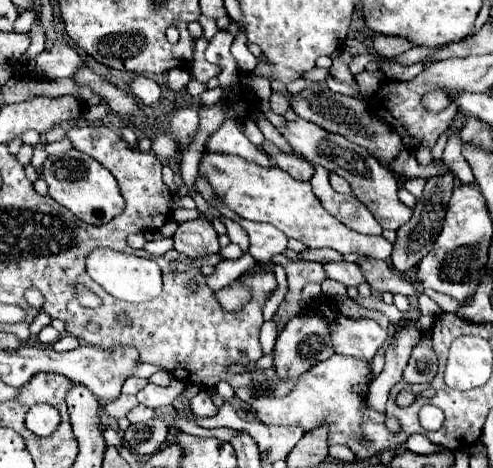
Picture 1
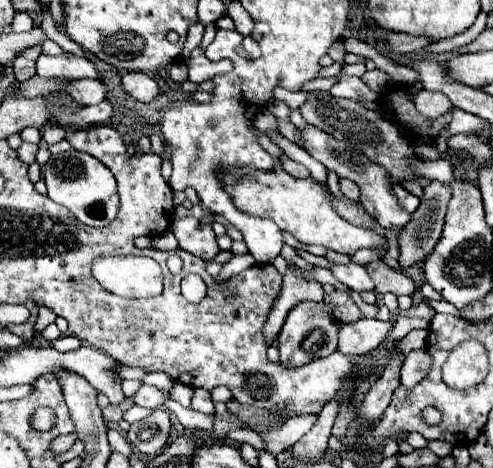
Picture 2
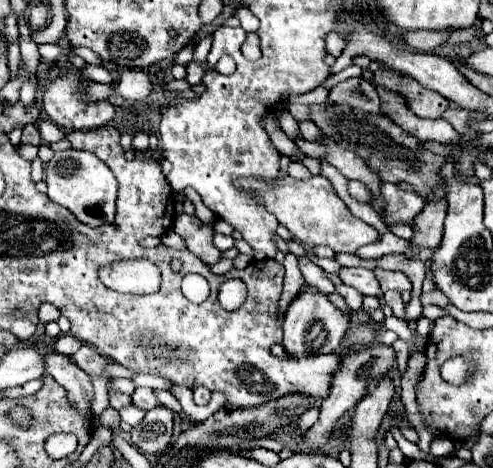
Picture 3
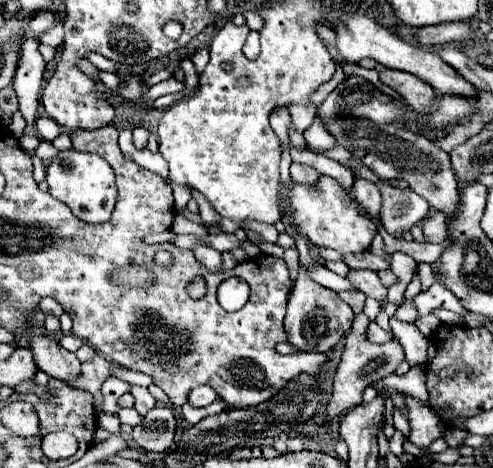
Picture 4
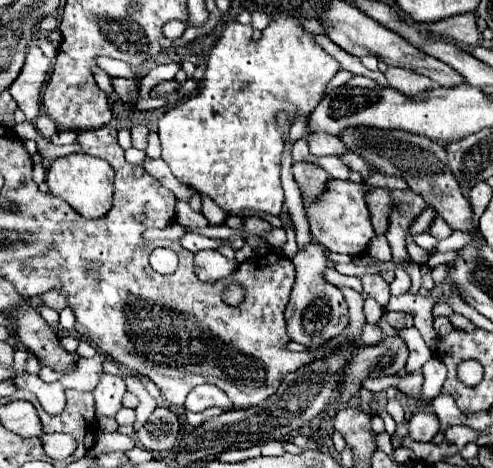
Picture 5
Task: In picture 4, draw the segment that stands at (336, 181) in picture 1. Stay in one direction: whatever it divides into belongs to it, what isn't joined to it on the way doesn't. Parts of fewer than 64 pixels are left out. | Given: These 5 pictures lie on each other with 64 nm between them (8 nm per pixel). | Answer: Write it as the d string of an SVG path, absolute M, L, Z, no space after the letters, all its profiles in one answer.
M356 178L354 186L352 186L352 194L354 194L356 202L360 202L370 214L374 214L378 218L378 212L382 206L382 196L380 196L380 190L376 188L376 184L372 184L364 178Z

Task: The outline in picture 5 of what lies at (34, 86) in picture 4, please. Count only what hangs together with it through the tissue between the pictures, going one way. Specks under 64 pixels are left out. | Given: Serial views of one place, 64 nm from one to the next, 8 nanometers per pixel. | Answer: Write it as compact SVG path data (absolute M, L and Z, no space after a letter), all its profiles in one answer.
M30 44L24 68L20 70L20 78L16 78L10 86L10 94L30 124L34 124L40 114L40 88L46 80L48 68L50 60L36 44Z

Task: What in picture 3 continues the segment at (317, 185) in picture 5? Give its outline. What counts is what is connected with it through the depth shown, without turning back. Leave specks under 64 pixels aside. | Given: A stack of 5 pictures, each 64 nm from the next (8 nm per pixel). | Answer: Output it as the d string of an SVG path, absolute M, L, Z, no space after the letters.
M290 162L290 166L288 166L288 174L290 174L292 178L296 178L296 180L304 180L304 178L310 176L308 168L306 168L302 162Z

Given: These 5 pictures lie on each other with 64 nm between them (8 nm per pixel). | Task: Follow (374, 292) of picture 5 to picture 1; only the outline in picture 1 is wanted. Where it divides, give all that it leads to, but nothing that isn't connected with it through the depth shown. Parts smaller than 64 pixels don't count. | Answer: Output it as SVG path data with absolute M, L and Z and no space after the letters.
M338 260L338 262L326 262L322 266L324 266L324 272L326 272L328 278L332 278L336 282L342 282L346 286L360 286L364 282L362 270L356 264Z

